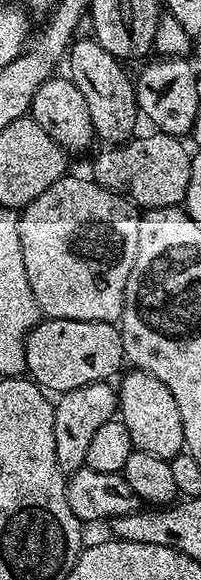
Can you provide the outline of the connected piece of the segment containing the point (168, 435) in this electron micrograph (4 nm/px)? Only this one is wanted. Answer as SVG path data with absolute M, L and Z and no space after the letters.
M133 369L128 373L130 375L119 383L119 418L127 425L127 433L131 437L134 448L167 460L182 454L185 451L183 421L179 417L179 405L175 405L175 397L171 397L171 389L167 389L167 385L163 385L163 381L155 381L155 377L151 377L146 371Z

